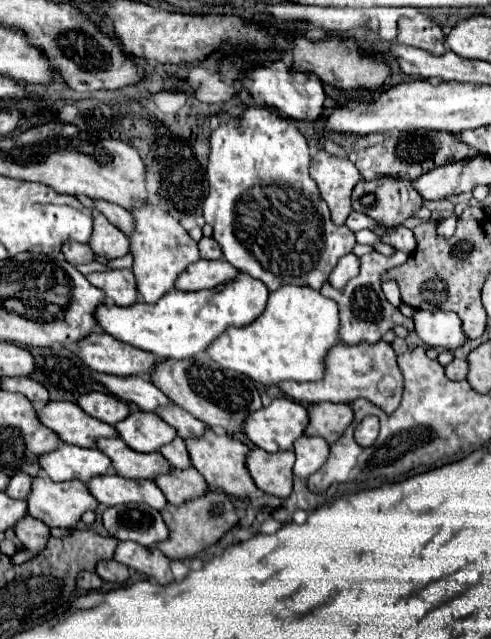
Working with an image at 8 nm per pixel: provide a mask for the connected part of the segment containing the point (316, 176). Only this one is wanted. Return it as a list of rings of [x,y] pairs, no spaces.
[[[319,150],[311,160],[309,172],[321,192],[321,198],[331,210],[333,222],[345,224],[351,212],[351,192],[361,180],[355,164],[349,158],[337,158]]]

